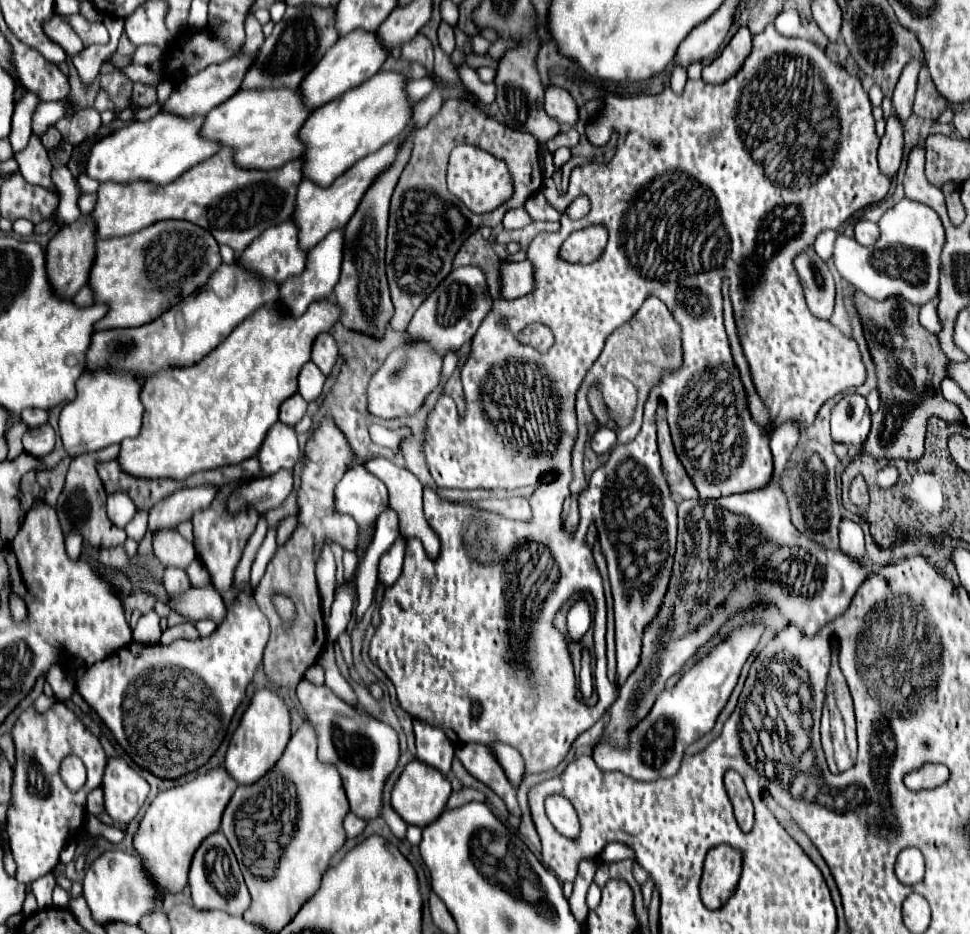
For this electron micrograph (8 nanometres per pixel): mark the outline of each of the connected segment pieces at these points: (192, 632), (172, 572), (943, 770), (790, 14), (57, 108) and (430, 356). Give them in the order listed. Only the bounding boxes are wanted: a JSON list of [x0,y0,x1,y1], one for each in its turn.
[[161,621,199,643],[163,567,191,595],[905,763,949,791],[775,7,799,37],[33,103,65,137],[367,339,443,419]]

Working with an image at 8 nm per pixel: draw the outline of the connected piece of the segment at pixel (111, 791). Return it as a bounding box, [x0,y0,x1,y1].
[103,757,149,823]

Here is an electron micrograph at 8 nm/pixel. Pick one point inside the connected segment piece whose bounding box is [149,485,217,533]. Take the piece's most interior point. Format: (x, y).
(168, 513)

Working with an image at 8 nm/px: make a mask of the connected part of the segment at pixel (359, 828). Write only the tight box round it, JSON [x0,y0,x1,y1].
[343,813,367,839]

